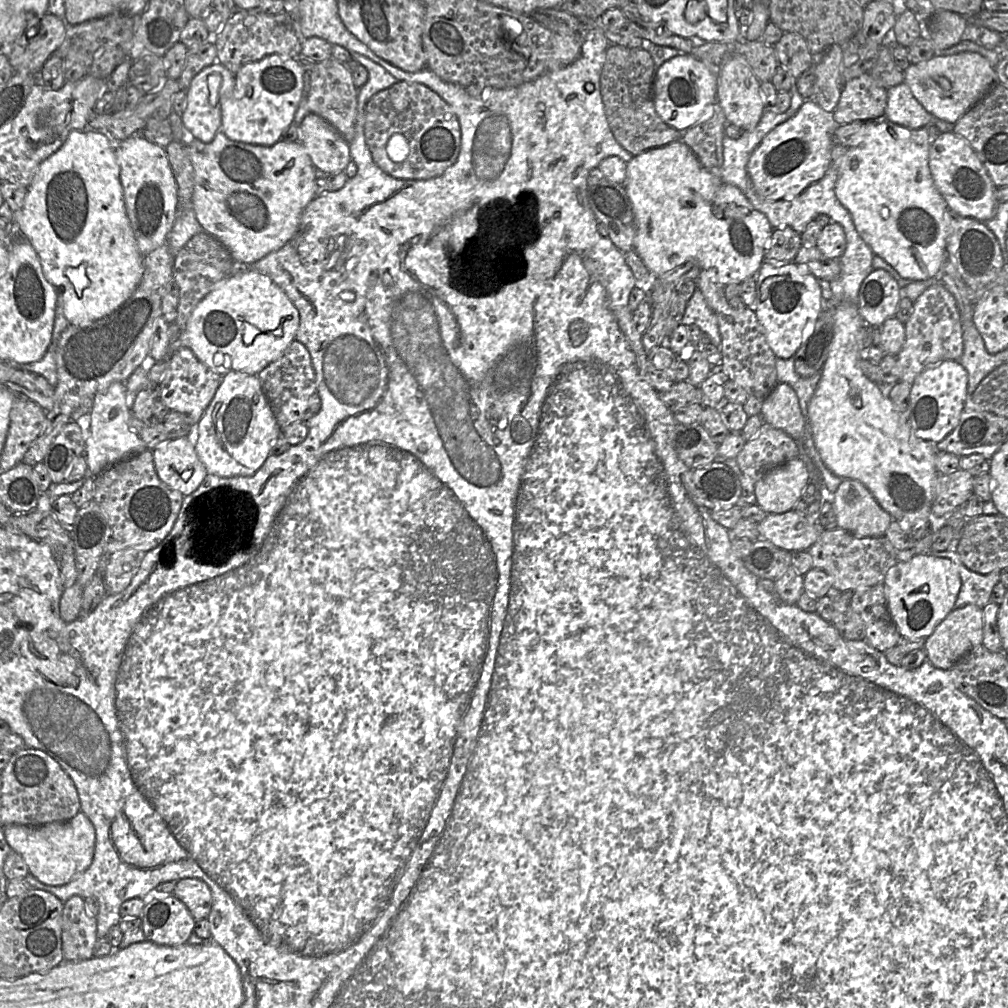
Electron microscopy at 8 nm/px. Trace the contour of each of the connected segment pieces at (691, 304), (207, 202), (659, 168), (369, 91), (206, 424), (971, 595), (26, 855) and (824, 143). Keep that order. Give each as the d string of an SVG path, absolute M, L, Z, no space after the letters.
M697 288L692 298L687 301L681 324L698 326L701 331L710 336L711 343L721 351L721 335L717 317L709 308L700 289Z
M219 130L214 139L209 143L203 143L198 139L191 138L190 143L186 145L186 149L194 170L192 205L196 219L203 231L217 239L229 251L233 260L252 265L266 255L283 247L296 234L304 209L315 197L315 168L300 142L284 142L280 140L272 146L245 144L228 139Z
M682 141L633 156L627 162L624 186L635 216L634 250L656 276L671 272L687 262L696 262L702 270L714 269L722 285L742 283L759 271L764 262L765 247L774 230L767 217L753 207L740 189L708 172Z
M350 52L350 55L368 72L367 82L357 90L357 123L363 123L364 126L364 111L369 99L398 80L369 58L356 52Z
M231 371L222 376L215 395L197 423L196 453L208 474L221 477L254 475L271 455L281 427L257 375Z
M954 548L947 549L945 551L929 550L927 553L921 553L921 554L927 554L927 555L935 556L939 558L946 558L946 559L949 559L955 565L959 573L959 576L961 578L961 588L958 593L957 599L955 601L955 608L961 608L968 604L974 604L980 607L981 609L983 609L990 602L990 596L991 596L992 590L994 586L1000 581L1001 571L993 571L986 575L975 573L969 570L962 563L959 555L957 554Z
M82 811L66 822L41 826L9 824L4 825L3 831L7 843L22 857L29 872L46 885L65 885L82 875L92 863L95 830L90 819Z
M805 100L794 116L768 133L747 163L756 193L763 199L778 201L795 198L826 173L831 161L833 134L839 125L814 100Z

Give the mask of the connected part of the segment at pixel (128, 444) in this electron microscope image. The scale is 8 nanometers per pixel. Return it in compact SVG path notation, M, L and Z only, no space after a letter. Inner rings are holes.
M114 382L105 391L94 396L90 411L90 434L85 451L89 476L98 476L109 466L147 450L140 436L129 428L131 414L126 405L126 386L123 382Z

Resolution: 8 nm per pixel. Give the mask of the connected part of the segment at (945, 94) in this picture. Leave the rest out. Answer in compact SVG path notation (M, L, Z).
M963 52L950 56L936 54L928 61L910 64L904 70L904 83L908 85L914 97L930 114L938 119L955 124L996 84L996 72L989 62L978 53Z

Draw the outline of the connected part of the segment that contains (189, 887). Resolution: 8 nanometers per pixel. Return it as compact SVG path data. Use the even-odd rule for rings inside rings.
M184 878L176 882L174 895L182 901L195 920L207 919L211 907L211 890L197 878Z

